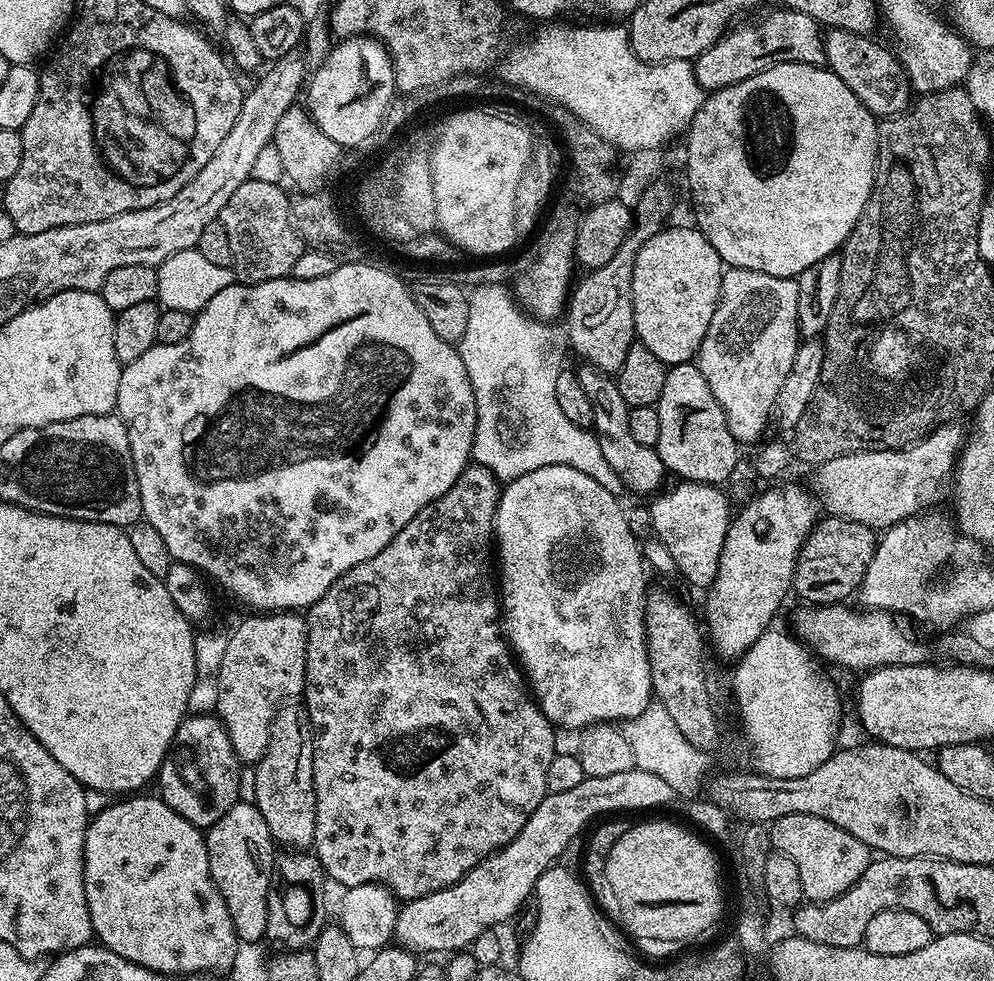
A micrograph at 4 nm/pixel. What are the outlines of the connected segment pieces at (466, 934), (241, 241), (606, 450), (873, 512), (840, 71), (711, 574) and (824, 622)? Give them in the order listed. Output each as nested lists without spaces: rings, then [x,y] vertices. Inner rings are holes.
[[[638,767],[621,770],[619,774],[606,774],[606,778],[585,776],[578,786],[573,786],[570,790],[563,790],[562,793],[549,792],[538,806],[538,810],[534,810],[534,814],[528,816],[524,829],[505,848],[487,856],[481,864],[471,868],[467,876],[463,876],[457,884],[451,884],[441,892],[431,892],[417,900],[407,901],[396,913],[395,943],[413,954],[455,954],[467,949],[474,942],[474,938],[478,938],[478,934],[499,929],[499,924],[506,923],[527,900],[529,903],[533,899],[540,875],[559,861],[566,846],[570,846],[570,838],[580,836],[584,827],[587,829],[593,821],[605,814],[620,814],[620,811],[644,812],[647,808],[660,808],[671,800],[674,800],[674,793],[670,784],[665,779],[658,778],[657,774],[650,774],[649,771]]]
[[[249,178],[246,182],[242,182],[242,186],[238,186],[238,190],[234,190],[230,202],[222,206],[218,221],[219,227],[224,227],[224,236],[228,239],[228,252],[232,255],[230,267],[235,279],[245,284],[257,284],[263,280],[277,280],[288,276],[294,262],[298,262],[298,258],[302,258],[306,250],[302,238],[298,236],[293,223],[290,222],[293,201],[278,185],[271,184],[268,180],[256,179]]]
[[[581,365],[577,369],[577,376],[590,399],[593,407],[594,422],[592,430],[598,438],[598,446],[606,462],[615,470],[623,480],[625,489],[631,493],[648,494],[659,491],[665,483],[666,469],[655,448],[639,445],[630,433],[629,406],[625,402],[622,392],[618,390],[615,379],[609,374],[600,372],[592,365]]]
[[[959,423],[943,424],[940,428],[908,448],[845,452],[815,467],[811,487],[827,509],[827,515],[842,516],[860,522],[873,530],[891,528],[908,516],[937,507],[950,488],[956,457],[966,439]]]
[[[827,29],[824,35],[825,63],[834,74],[838,74],[838,78],[842,78],[842,82],[846,82],[846,86],[850,86],[850,90],[854,90],[858,102],[862,102],[873,116],[896,116],[909,107],[908,96],[913,95],[912,86],[895,55],[872,39],[871,35],[859,36],[850,30]]]
[[[693,480],[676,482],[673,488],[665,487],[648,508],[652,532],[674,558],[676,572],[701,590],[710,588],[717,576],[722,546],[732,525],[734,508],[728,505],[724,490],[714,484],[696,484]]]
[[[849,605],[802,606],[794,616],[793,631],[819,658],[848,670],[869,672],[890,665],[925,663],[925,646],[912,634],[911,620],[900,613],[876,609],[848,608]]]

